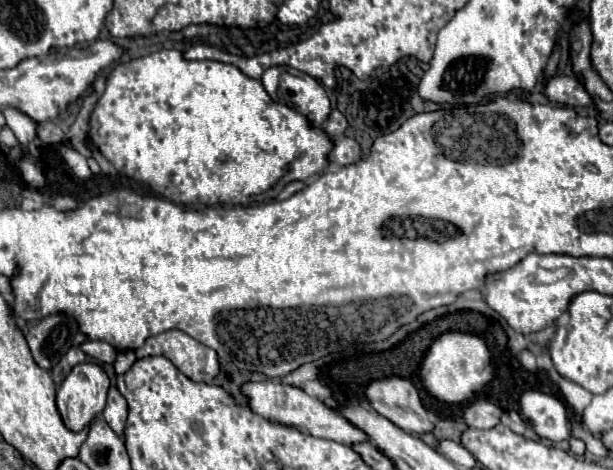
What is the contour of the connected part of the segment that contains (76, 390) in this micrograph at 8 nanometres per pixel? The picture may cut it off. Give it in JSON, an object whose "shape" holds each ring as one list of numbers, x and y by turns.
{"shape":[[78,364,56,392,56,406,66,428,80,432,106,406,110,380,96,364]]}

